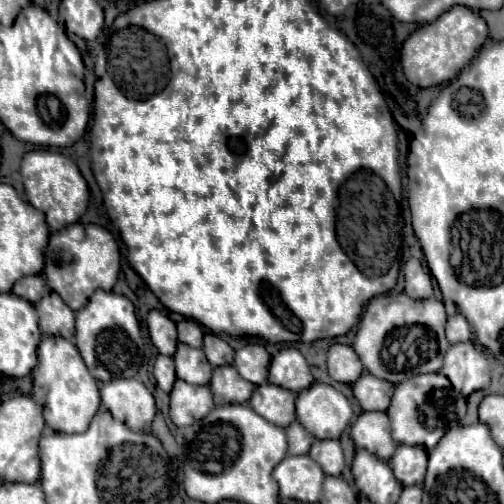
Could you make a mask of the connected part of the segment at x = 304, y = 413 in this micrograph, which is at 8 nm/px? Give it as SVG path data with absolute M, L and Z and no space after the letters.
M314 383L298 393L296 417L316 439L338 439L352 419L352 407L334 387Z

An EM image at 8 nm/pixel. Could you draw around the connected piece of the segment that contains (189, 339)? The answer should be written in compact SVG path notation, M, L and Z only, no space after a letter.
M184 319L178 323L178 341L180 343L192 345L192 347L202 347L202 337L204 337L204 331L196 321Z

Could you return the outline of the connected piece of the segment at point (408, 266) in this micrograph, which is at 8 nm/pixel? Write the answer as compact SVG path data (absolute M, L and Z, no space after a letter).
M408 259L402 267L404 271L404 293L412 299L432 297L432 277L420 259Z

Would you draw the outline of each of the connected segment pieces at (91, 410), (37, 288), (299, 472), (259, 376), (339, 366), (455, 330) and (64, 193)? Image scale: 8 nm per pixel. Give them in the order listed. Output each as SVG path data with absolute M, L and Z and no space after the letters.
M44 337L38 345L38 365L32 371L32 398L44 407L48 427L60 433L84 433L100 409L98 383L84 365L74 343L64 337Z
M28 275L28 277L22 277L22 279L14 285L12 293L18 295L18 297L22 297L22 299L26 299L26 301L30 301L30 303L36 303L36 301L40 301L40 297L42 297L44 285L46 285L46 283L44 283L42 275Z
M286 455L274 467L272 477L280 485L280 497L298 499L304 503L316 503L320 499L324 471L308 455Z
M248 343L236 351L234 367L244 379L252 381L254 385L264 385L268 381L268 365L270 365L270 355L258 343Z
M334 343L328 349L328 373L334 381L352 385L362 373L362 365L356 357L356 351L350 345Z
M456 313L456 315L448 317L448 323L446 323L446 337L448 337L450 343L470 341L472 331L470 331L470 325L468 325L468 321L464 319L464 315Z
M28 151L22 157L20 173L24 179L24 189L28 201L46 215L46 223L52 231L62 229L64 225L72 225L80 219L80 215L88 207L88 185L76 167L76 163L62 153L52 151Z

